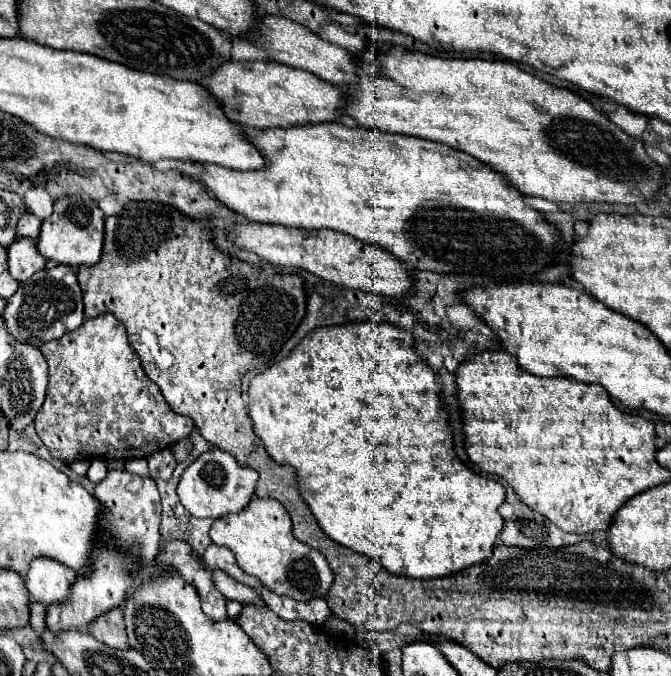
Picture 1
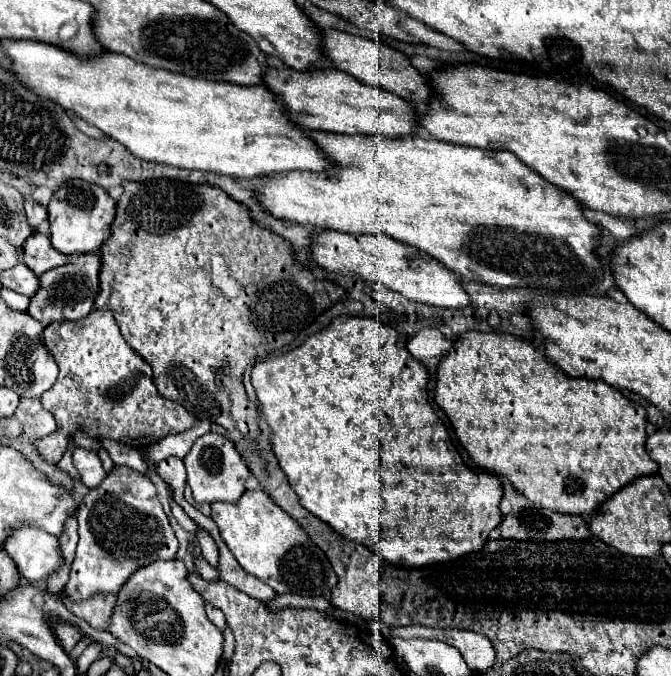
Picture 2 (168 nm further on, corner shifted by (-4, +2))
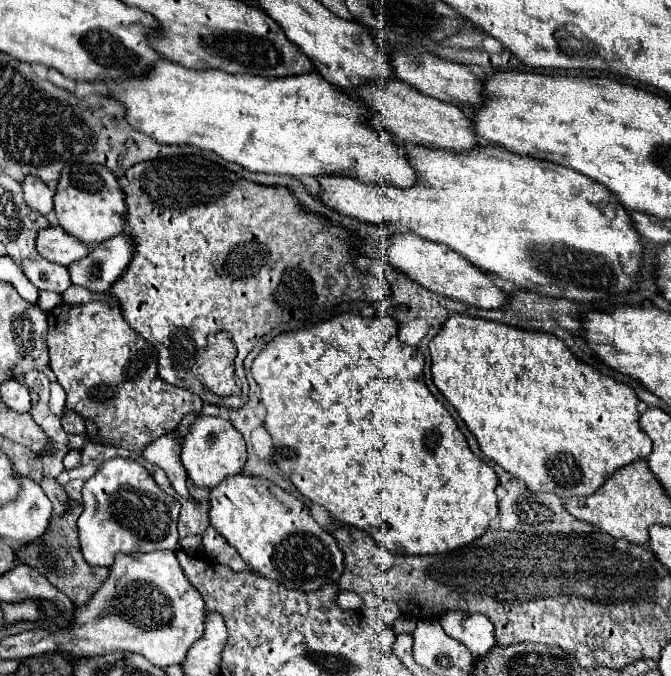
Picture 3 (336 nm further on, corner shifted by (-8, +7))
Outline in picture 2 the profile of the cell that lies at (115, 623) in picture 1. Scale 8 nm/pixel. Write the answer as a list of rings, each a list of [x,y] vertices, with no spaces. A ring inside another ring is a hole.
[[[60,593],[60,599],[64,601],[64,605],[80,619],[84,619],[86,623],[90,623],[94,629],[108,629],[110,625],[110,617],[116,609],[116,597],[114,595],[96,595],[96,597],[90,597],[88,601],[80,601],[80,603],[74,603],[74,601],[68,601],[66,597],[62,597]]]

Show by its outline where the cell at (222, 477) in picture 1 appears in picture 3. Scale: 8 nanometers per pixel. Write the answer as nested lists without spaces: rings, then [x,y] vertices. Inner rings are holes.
[[[198,416],[190,426],[188,434],[182,442],[182,464],[188,476],[204,488],[212,488],[220,484],[226,476],[240,474],[246,464],[246,444],[244,438],[228,420],[220,416]]]

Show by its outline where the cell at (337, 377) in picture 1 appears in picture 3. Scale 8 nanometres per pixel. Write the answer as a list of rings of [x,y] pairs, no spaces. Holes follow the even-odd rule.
[[[342,312],[328,320],[310,324],[306,328],[278,334],[256,356],[252,364],[252,376],[260,386],[260,400],[266,406],[264,428],[272,436],[272,462],[278,466],[278,470],[296,486],[296,490],[302,496],[326,508],[332,518],[348,526],[368,530],[390,552],[400,552],[400,554],[452,552],[464,544],[470,544],[478,536],[482,536],[490,520],[498,516],[498,504],[496,504],[496,494],[494,494],[496,484],[498,484],[496,472],[488,464],[484,464],[478,456],[472,454],[464,434],[458,430],[448,410],[432,396],[433,394],[430,394],[424,382],[422,366],[425,365],[425,358],[422,355],[423,353],[418,348],[406,346],[398,340],[398,322],[390,315],[380,314],[368,320],[352,312]]]

